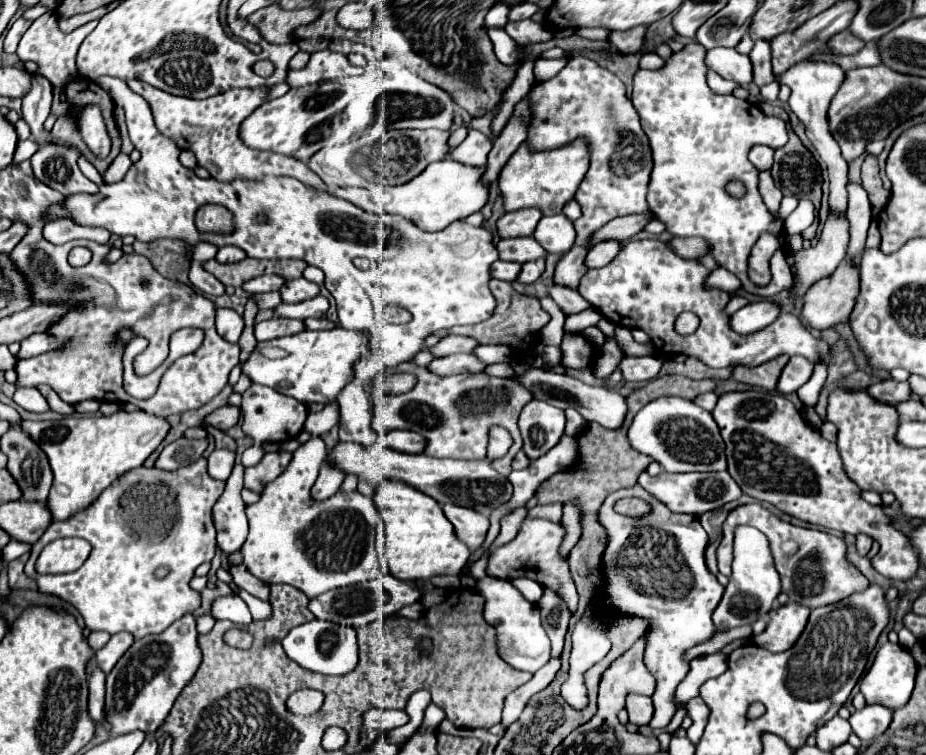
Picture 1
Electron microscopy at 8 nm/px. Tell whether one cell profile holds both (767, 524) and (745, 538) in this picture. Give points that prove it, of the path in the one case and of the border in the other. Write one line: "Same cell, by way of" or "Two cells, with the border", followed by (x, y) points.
Two cells, with the border (729, 577), (731, 565), (733, 564), (735, 530), (738, 527), (746, 526), (757, 528), (762, 534), (766, 535), (780, 581)

